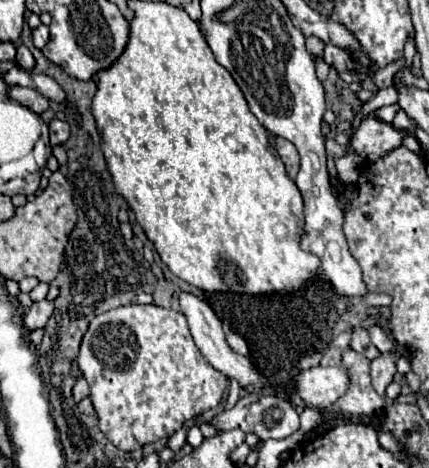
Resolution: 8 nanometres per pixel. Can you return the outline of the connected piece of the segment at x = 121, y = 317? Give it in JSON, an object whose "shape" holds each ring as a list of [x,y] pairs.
{"shape":[[[121,305],[99,313],[89,323],[77,355],[79,369],[89,383],[93,407],[99,415],[99,427],[105,437],[123,451],[135,451],[147,443],[155,443],[173,429],[181,429],[183,421],[217,407],[227,385],[227,377],[217,373],[193,345],[185,315],[159,305]]]}

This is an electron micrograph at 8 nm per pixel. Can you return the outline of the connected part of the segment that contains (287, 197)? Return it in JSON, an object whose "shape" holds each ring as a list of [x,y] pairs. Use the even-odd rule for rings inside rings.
{"shape":[[[129,1],[129,9],[133,9],[135,17],[129,21],[129,41],[121,57],[109,67],[97,73],[97,91],[93,97],[93,117],[97,123],[97,129],[101,133],[101,151],[107,161],[107,169],[113,177],[117,193],[129,203],[133,209],[137,223],[143,227],[145,235],[155,245],[161,261],[175,273],[179,279],[207,291],[235,291],[235,293],[247,293],[247,295],[259,295],[259,293],[289,293],[301,289],[313,275],[319,273],[321,261],[299,247],[299,239],[303,233],[303,199],[293,179],[287,177],[285,165],[279,159],[275,147],[269,145],[267,129],[253,117],[249,111],[249,105],[231,77],[231,73],[219,65],[199,29],[199,25],[185,13],[185,9],[177,9],[173,5],[165,3],[145,3],[145,1]]]}

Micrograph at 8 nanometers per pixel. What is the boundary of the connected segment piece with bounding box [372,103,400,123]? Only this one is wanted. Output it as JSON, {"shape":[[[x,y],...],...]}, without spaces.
{"shape":[[[393,104],[390,106],[384,106],[380,109],[375,110],[372,114],[376,118],[380,118],[382,121],[392,123],[397,111],[400,109],[399,105]]]}

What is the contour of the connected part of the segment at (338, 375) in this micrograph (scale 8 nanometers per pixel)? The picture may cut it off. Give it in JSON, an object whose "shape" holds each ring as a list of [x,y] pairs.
{"shape":[[[311,367],[299,371],[295,377],[295,389],[307,407],[331,407],[347,391],[347,373],[341,367]]]}

